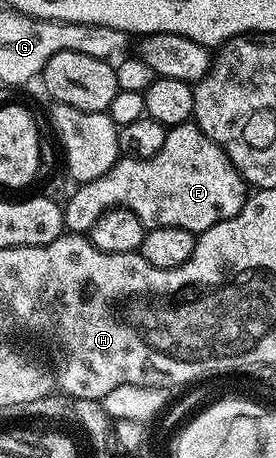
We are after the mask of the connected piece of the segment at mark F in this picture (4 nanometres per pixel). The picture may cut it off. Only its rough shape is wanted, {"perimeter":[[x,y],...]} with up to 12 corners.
{"perimeter":[[194,122],[154,158],[125,156],[79,185],[64,227],[88,234],[112,208],[145,229],[194,233],[249,193]]}

